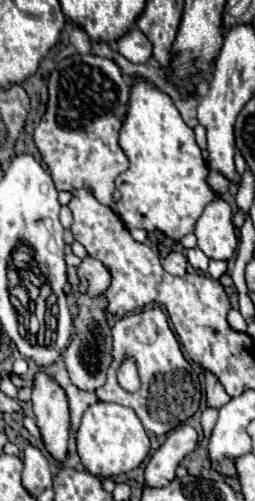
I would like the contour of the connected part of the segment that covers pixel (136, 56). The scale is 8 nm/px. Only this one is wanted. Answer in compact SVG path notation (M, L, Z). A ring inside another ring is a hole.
M130 28L116 44L118 52L134 64L146 64L152 58L152 44L138 28Z

